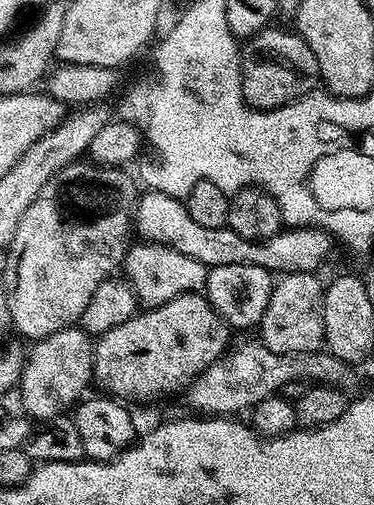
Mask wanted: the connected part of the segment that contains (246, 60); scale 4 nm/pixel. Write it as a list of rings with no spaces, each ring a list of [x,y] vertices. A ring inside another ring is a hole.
[[[268,26],[255,36],[246,37],[241,48],[239,69],[243,77],[243,101],[250,108],[259,108],[269,112],[292,104],[301,96],[307,96],[320,87],[321,81],[317,70],[317,58],[309,50],[309,42],[300,38],[298,32]]]

